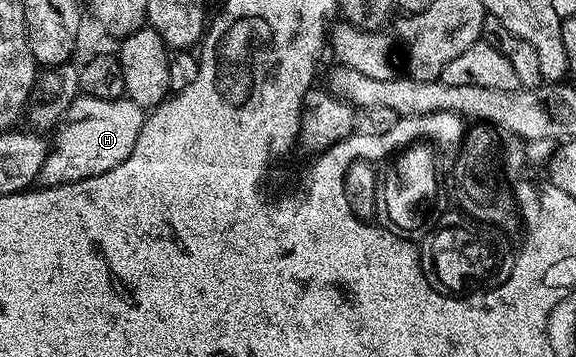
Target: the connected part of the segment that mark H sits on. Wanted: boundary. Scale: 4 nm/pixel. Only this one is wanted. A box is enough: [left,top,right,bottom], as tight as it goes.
[40,96,146,186]

